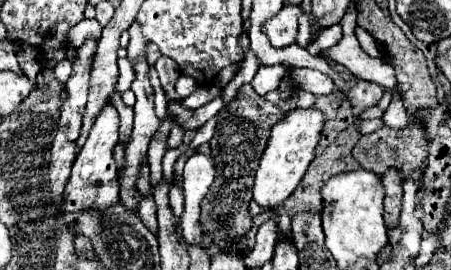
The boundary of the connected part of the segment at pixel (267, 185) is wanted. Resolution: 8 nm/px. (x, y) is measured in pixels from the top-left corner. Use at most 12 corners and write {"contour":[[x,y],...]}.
{"contour":[[319,110],[273,128],[253,200],[279,208],[299,186],[323,128]]}

